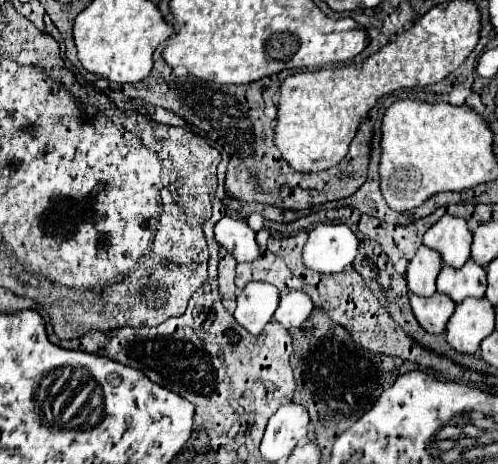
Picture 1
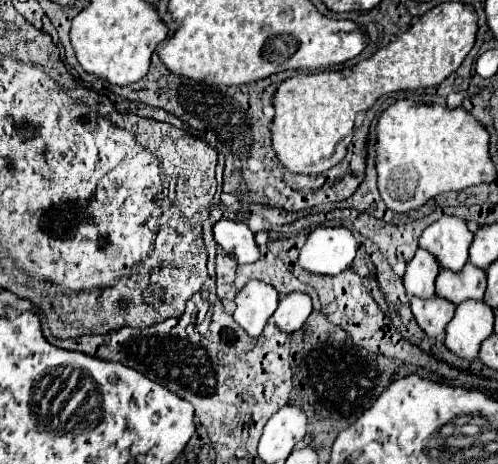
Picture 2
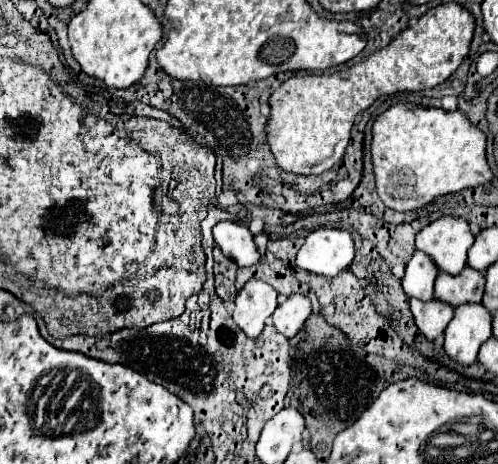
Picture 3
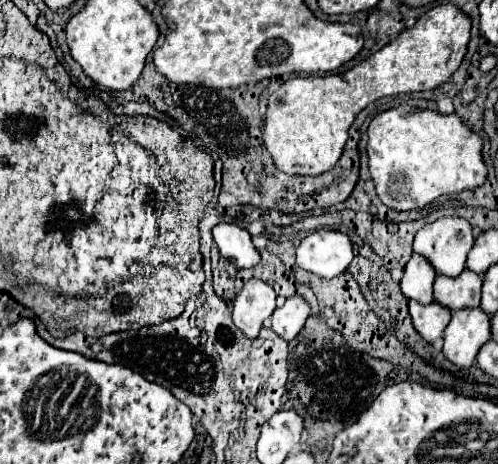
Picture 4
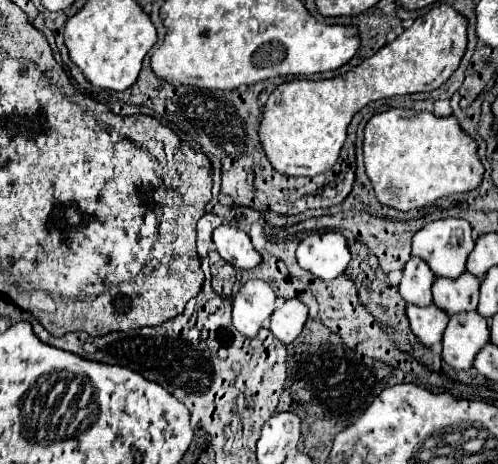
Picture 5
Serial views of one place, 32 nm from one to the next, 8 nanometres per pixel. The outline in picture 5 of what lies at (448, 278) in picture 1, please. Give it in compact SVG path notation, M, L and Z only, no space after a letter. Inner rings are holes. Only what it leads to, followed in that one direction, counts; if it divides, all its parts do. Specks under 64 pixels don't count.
M464 272L464 276L458 276L456 280L436 278L432 294L434 294L434 304L446 310L448 314L476 310L480 298L480 278L472 276L470 272Z

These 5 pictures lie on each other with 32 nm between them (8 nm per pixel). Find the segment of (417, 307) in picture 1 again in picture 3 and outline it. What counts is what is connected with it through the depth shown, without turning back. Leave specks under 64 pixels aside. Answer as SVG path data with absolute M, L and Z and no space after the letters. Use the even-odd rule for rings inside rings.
M410 300L410 310L414 314L416 326L428 340L436 340L448 326L448 322L454 316L454 308L450 304L444 304L442 300Z

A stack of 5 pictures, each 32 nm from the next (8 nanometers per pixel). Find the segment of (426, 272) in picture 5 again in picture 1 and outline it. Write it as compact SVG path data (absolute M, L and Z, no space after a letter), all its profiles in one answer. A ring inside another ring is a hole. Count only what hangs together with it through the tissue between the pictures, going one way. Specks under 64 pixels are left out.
M420 246L416 256L410 260L406 270L406 280L410 292L418 296L432 296L436 292L436 276L442 268L442 260L438 252Z

